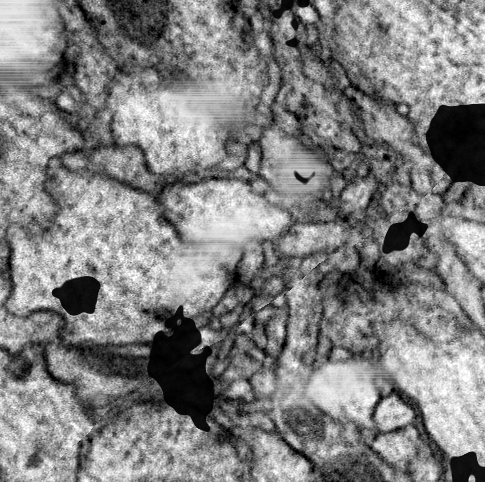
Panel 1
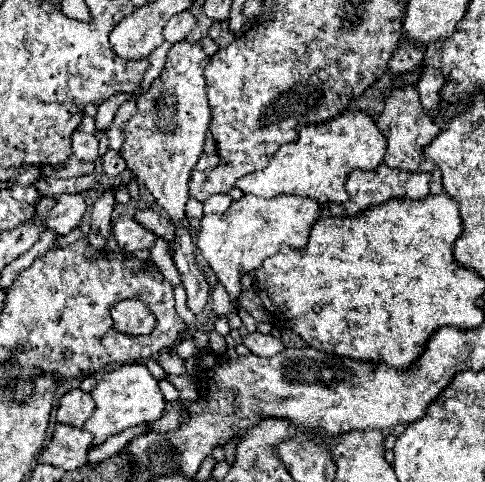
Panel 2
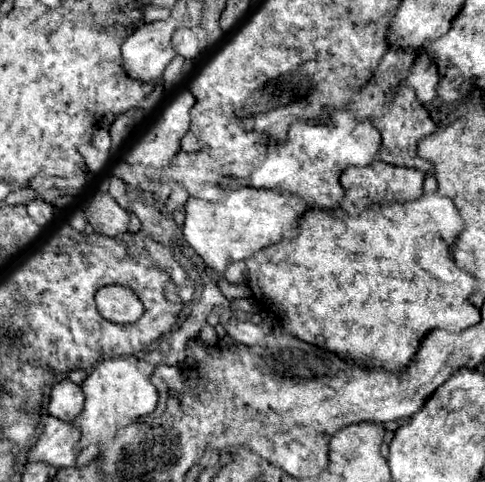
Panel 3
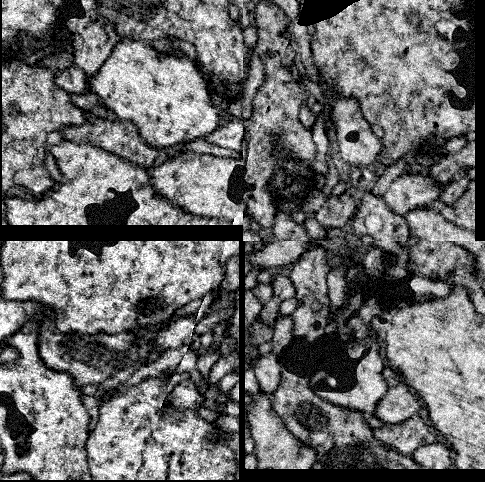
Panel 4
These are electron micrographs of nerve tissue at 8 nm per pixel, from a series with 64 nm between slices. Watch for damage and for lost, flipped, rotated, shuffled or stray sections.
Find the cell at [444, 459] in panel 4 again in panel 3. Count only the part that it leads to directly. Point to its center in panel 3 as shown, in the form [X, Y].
[35, 477]

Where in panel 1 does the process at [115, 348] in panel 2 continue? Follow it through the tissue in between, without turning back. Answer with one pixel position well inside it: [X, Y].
[359, 302]

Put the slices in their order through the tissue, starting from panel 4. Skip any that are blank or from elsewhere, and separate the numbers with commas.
4, 1, 2, 3

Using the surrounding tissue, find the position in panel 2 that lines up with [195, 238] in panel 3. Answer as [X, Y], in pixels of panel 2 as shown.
[208, 251]

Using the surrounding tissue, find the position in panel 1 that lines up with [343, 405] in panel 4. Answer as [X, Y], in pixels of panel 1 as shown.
[337, 413]

